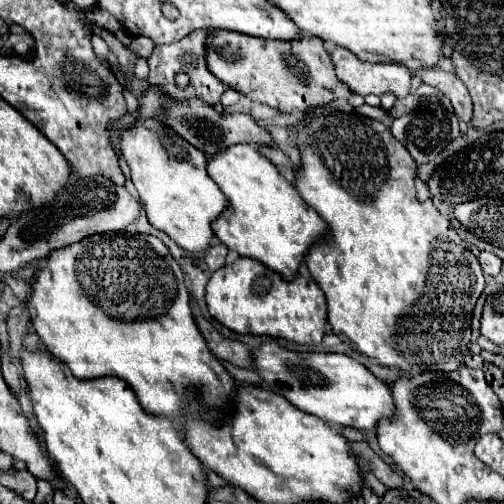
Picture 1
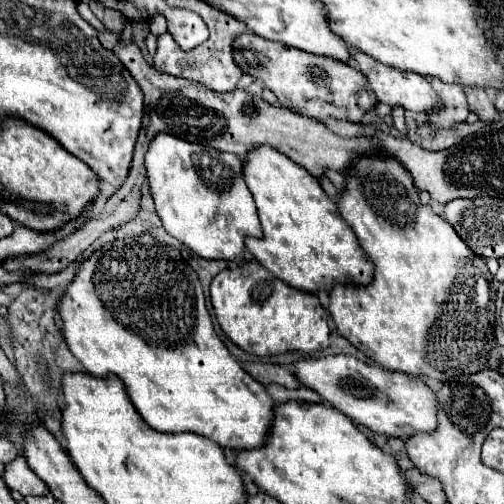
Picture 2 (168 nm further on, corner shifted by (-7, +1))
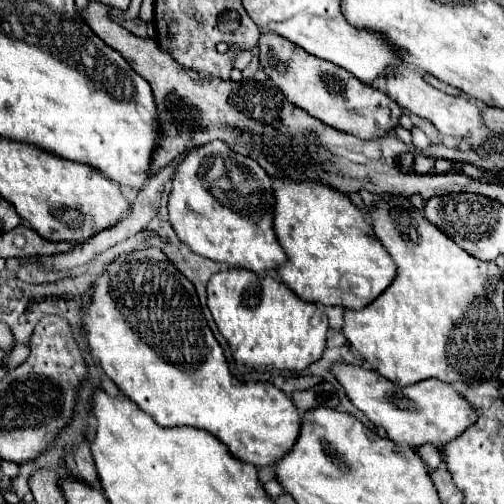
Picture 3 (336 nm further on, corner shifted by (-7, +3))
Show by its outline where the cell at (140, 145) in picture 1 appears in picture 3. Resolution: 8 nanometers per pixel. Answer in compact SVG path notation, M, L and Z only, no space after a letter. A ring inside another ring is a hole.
M213 141L213 143L201 145L189 151L185 159L177 165L171 183L173 183L173 189L169 193L169 203L167 203L169 221L177 237L185 245L189 245L191 251L207 259L227 263L231 267L251 269L257 275L265 275L267 269L275 269L277 265L285 263L285 253L279 241L275 239L275 233L271 237L271 209L269 207L273 207L273 197L269 189L269 175L261 169L257 161L235 153L223 141Z

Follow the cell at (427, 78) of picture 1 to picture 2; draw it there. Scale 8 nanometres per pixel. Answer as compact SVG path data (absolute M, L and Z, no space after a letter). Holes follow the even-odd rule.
M465 89L467 101L469 101L469 111L473 111L481 121L495 121L499 117L499 111L495 111L491 95L485 89Z

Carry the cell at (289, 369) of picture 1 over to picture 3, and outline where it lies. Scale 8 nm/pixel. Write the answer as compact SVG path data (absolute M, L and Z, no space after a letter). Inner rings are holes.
M333 363L329 371L339 381L349 401L375 427L383 427L387 437L395 443L407 443L409 447L419 447L423 443L443 445L461 435L461 431L475 421L475 411L451 385L439 379L423 379L407 387L395 387L395 383L381 377L377 371L363 369L361 365Z

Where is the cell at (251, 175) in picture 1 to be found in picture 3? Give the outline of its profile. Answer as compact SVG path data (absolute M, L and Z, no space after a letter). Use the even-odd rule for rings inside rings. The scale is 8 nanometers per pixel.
M271 179L275 197L273 229L287 261L275 271L303 301L361 309L395 277L395 263L375 239L371 223L349 197L319 181Z

